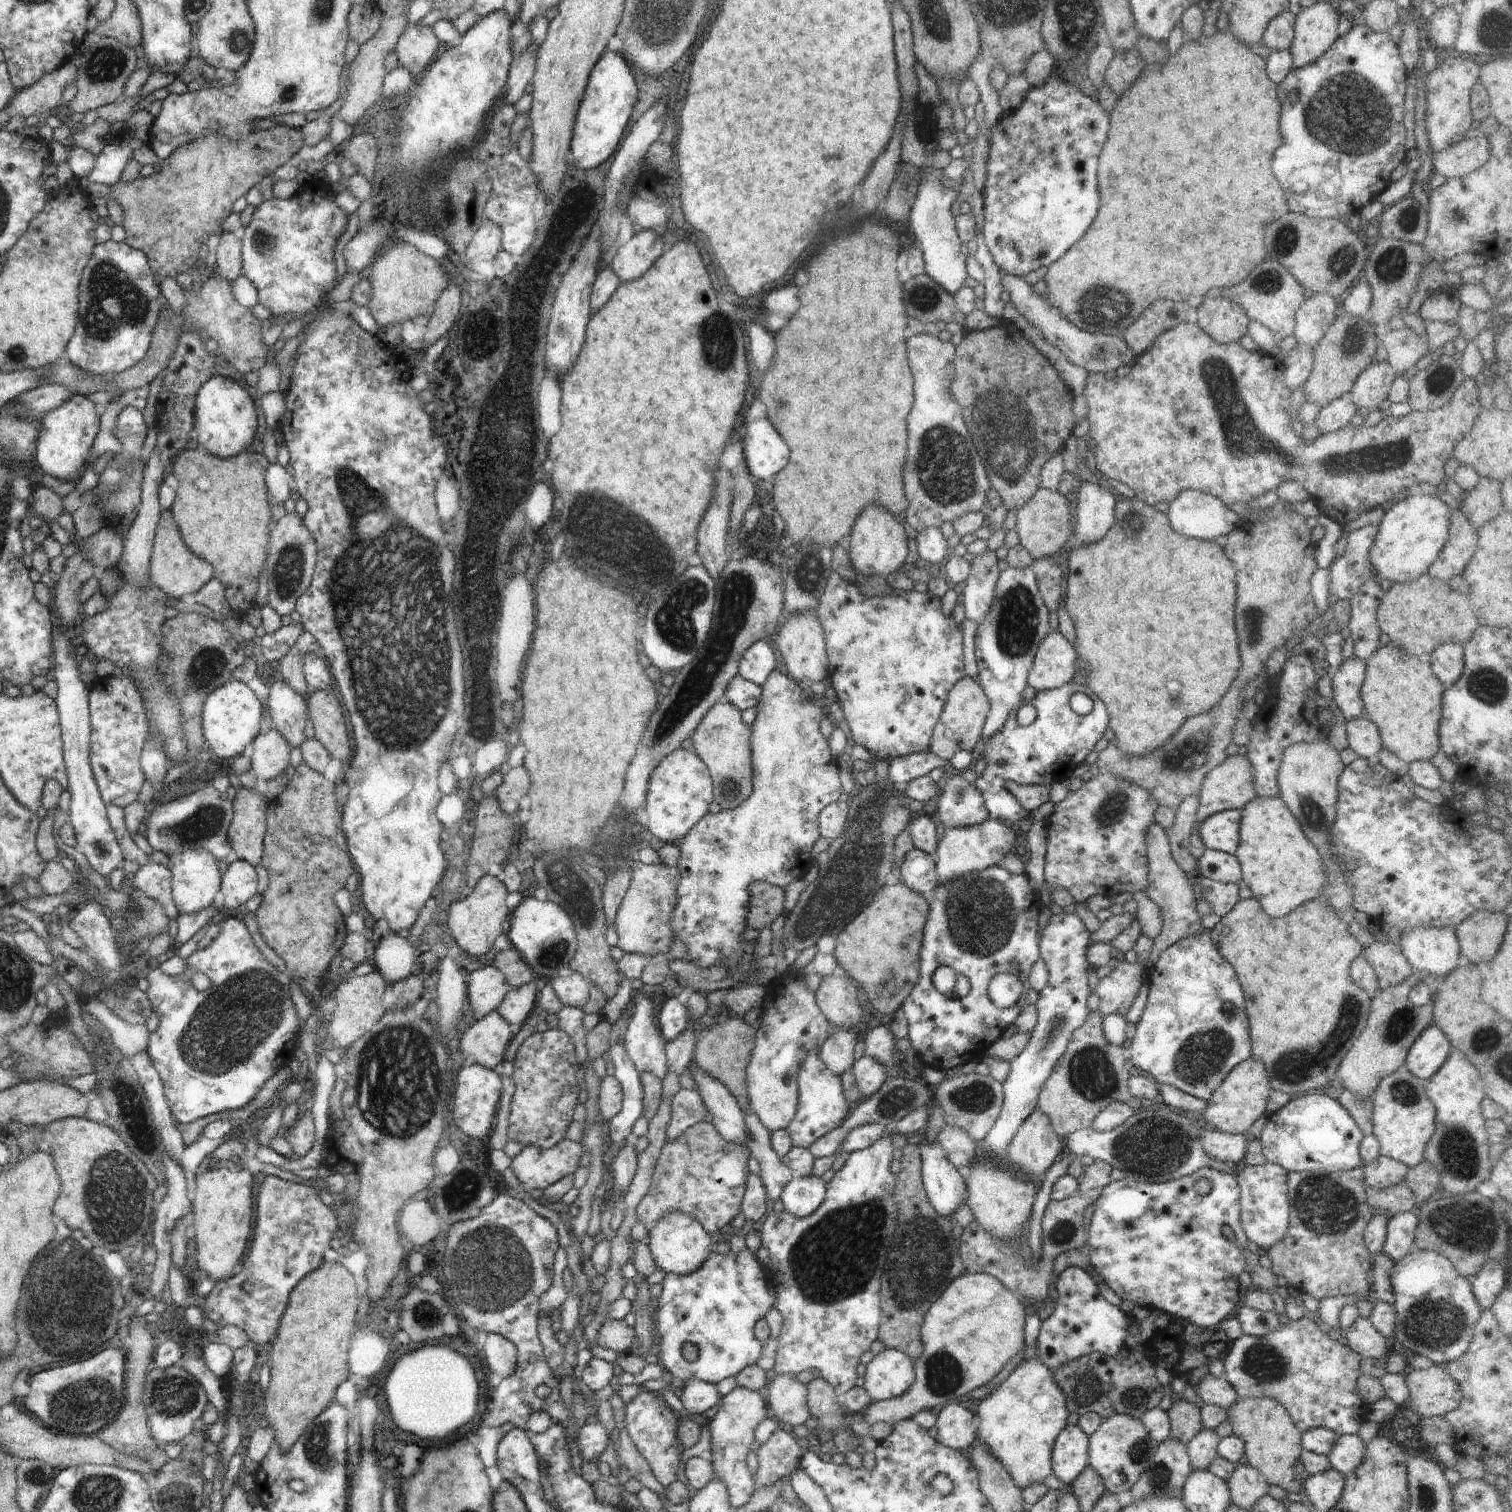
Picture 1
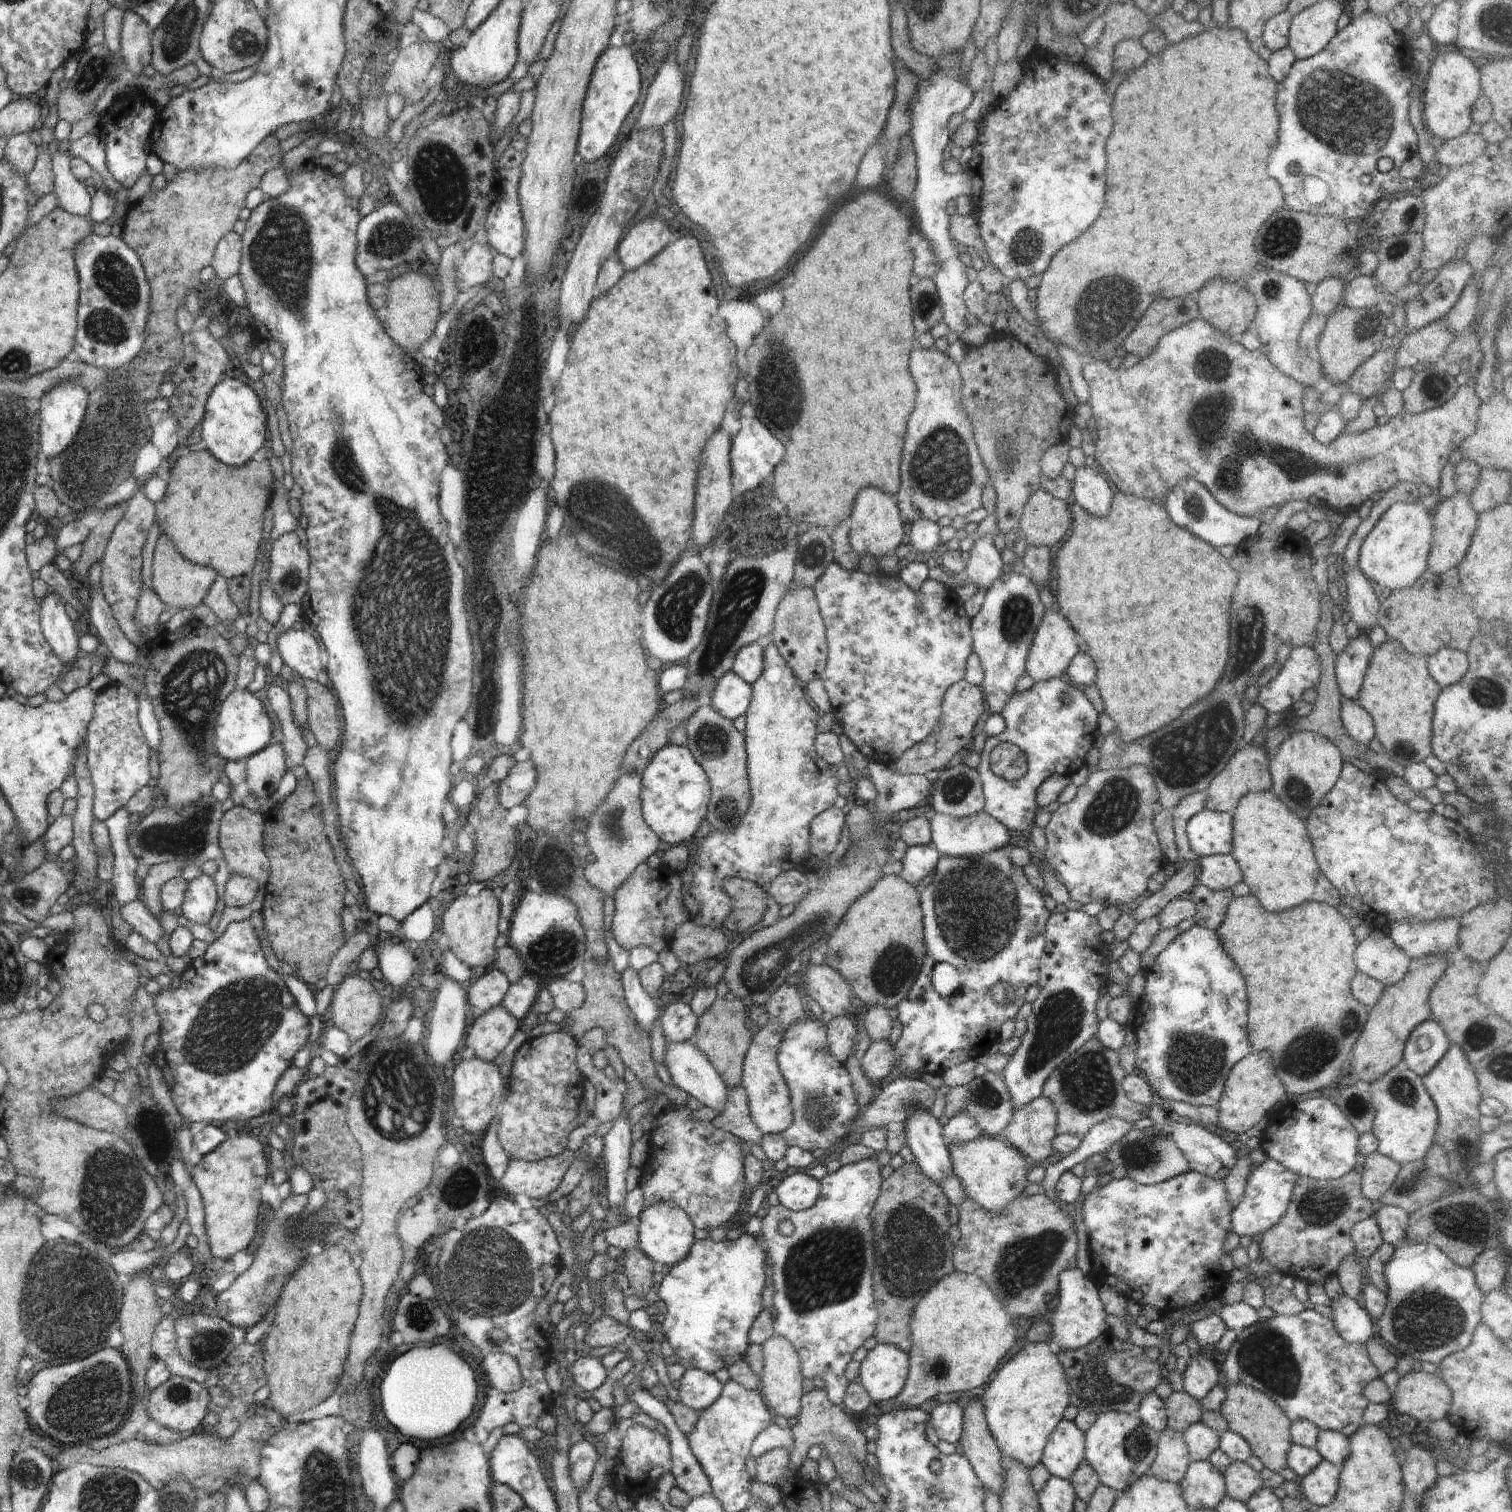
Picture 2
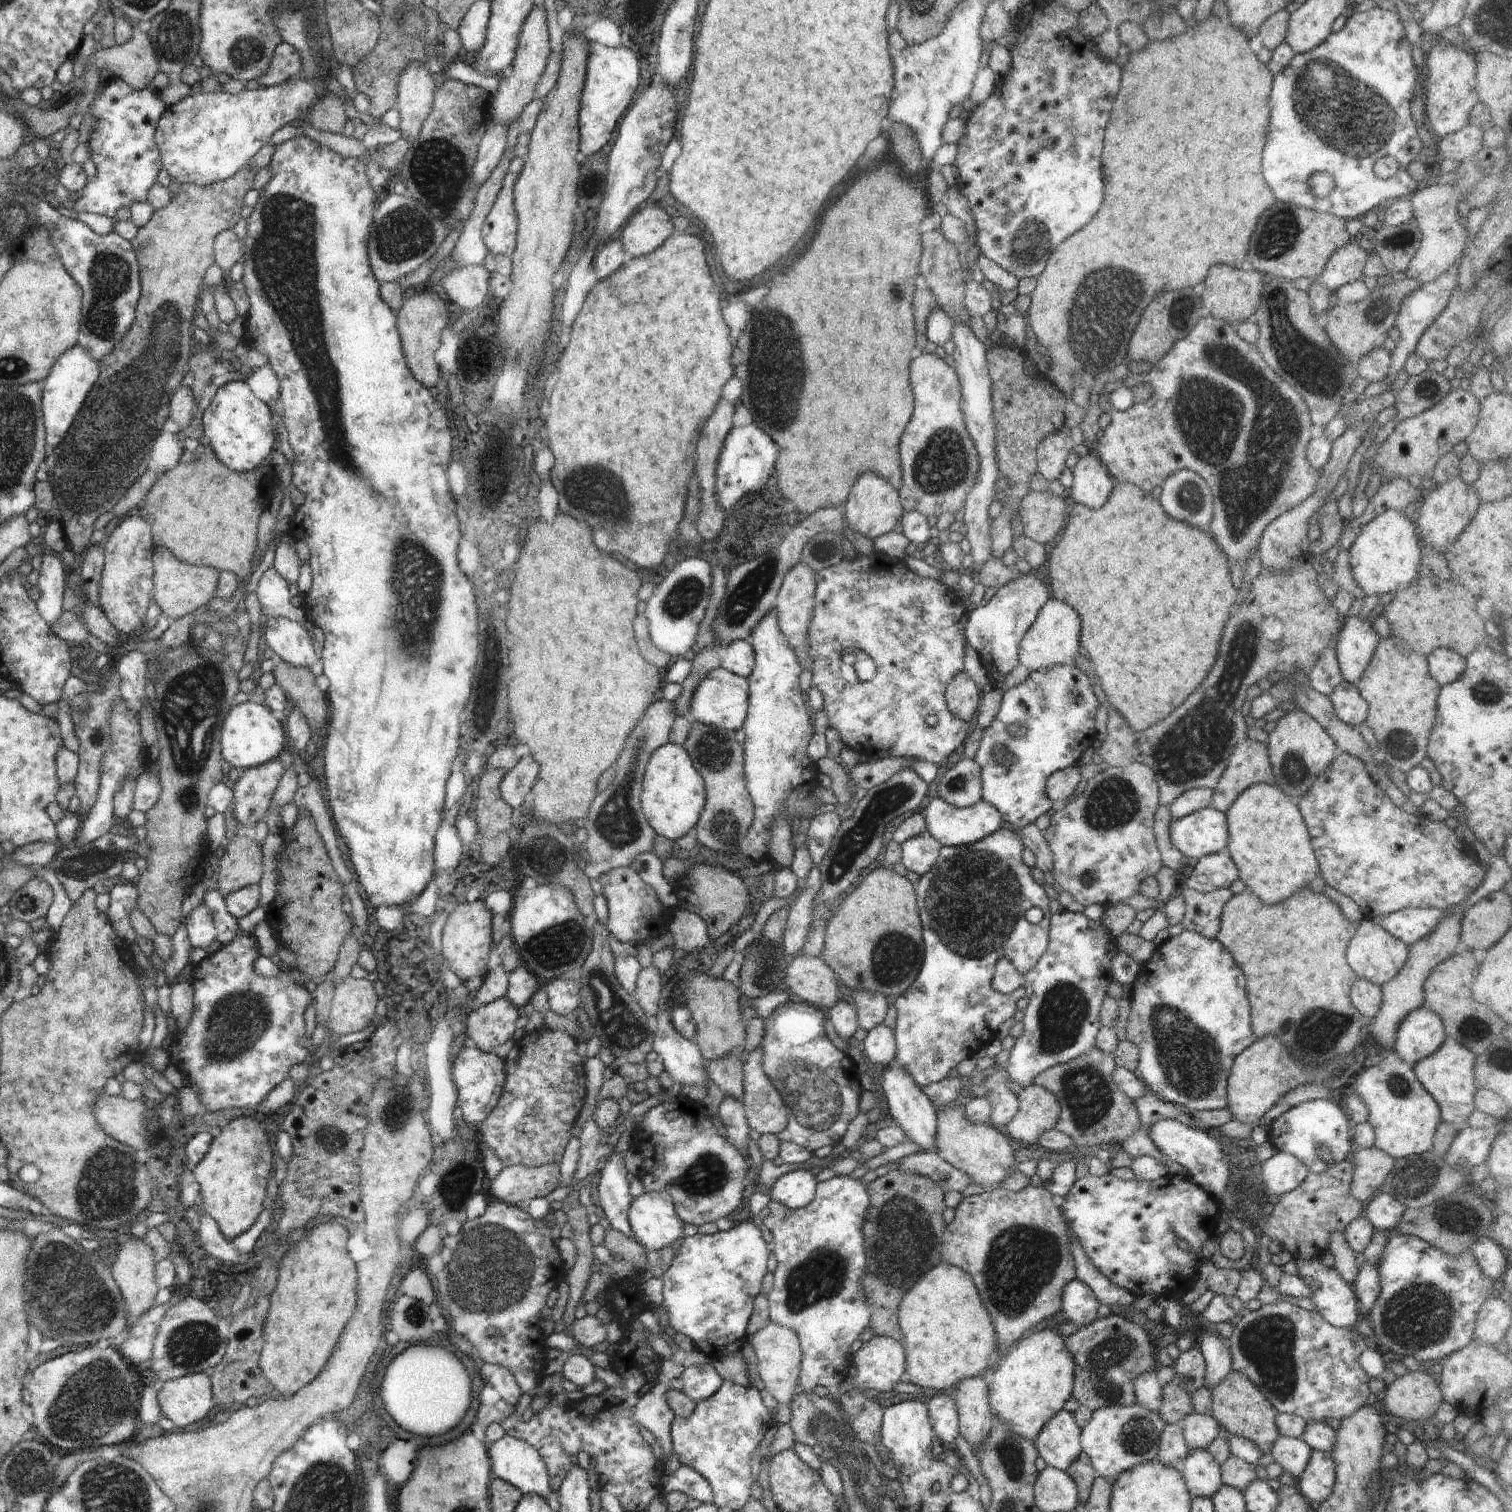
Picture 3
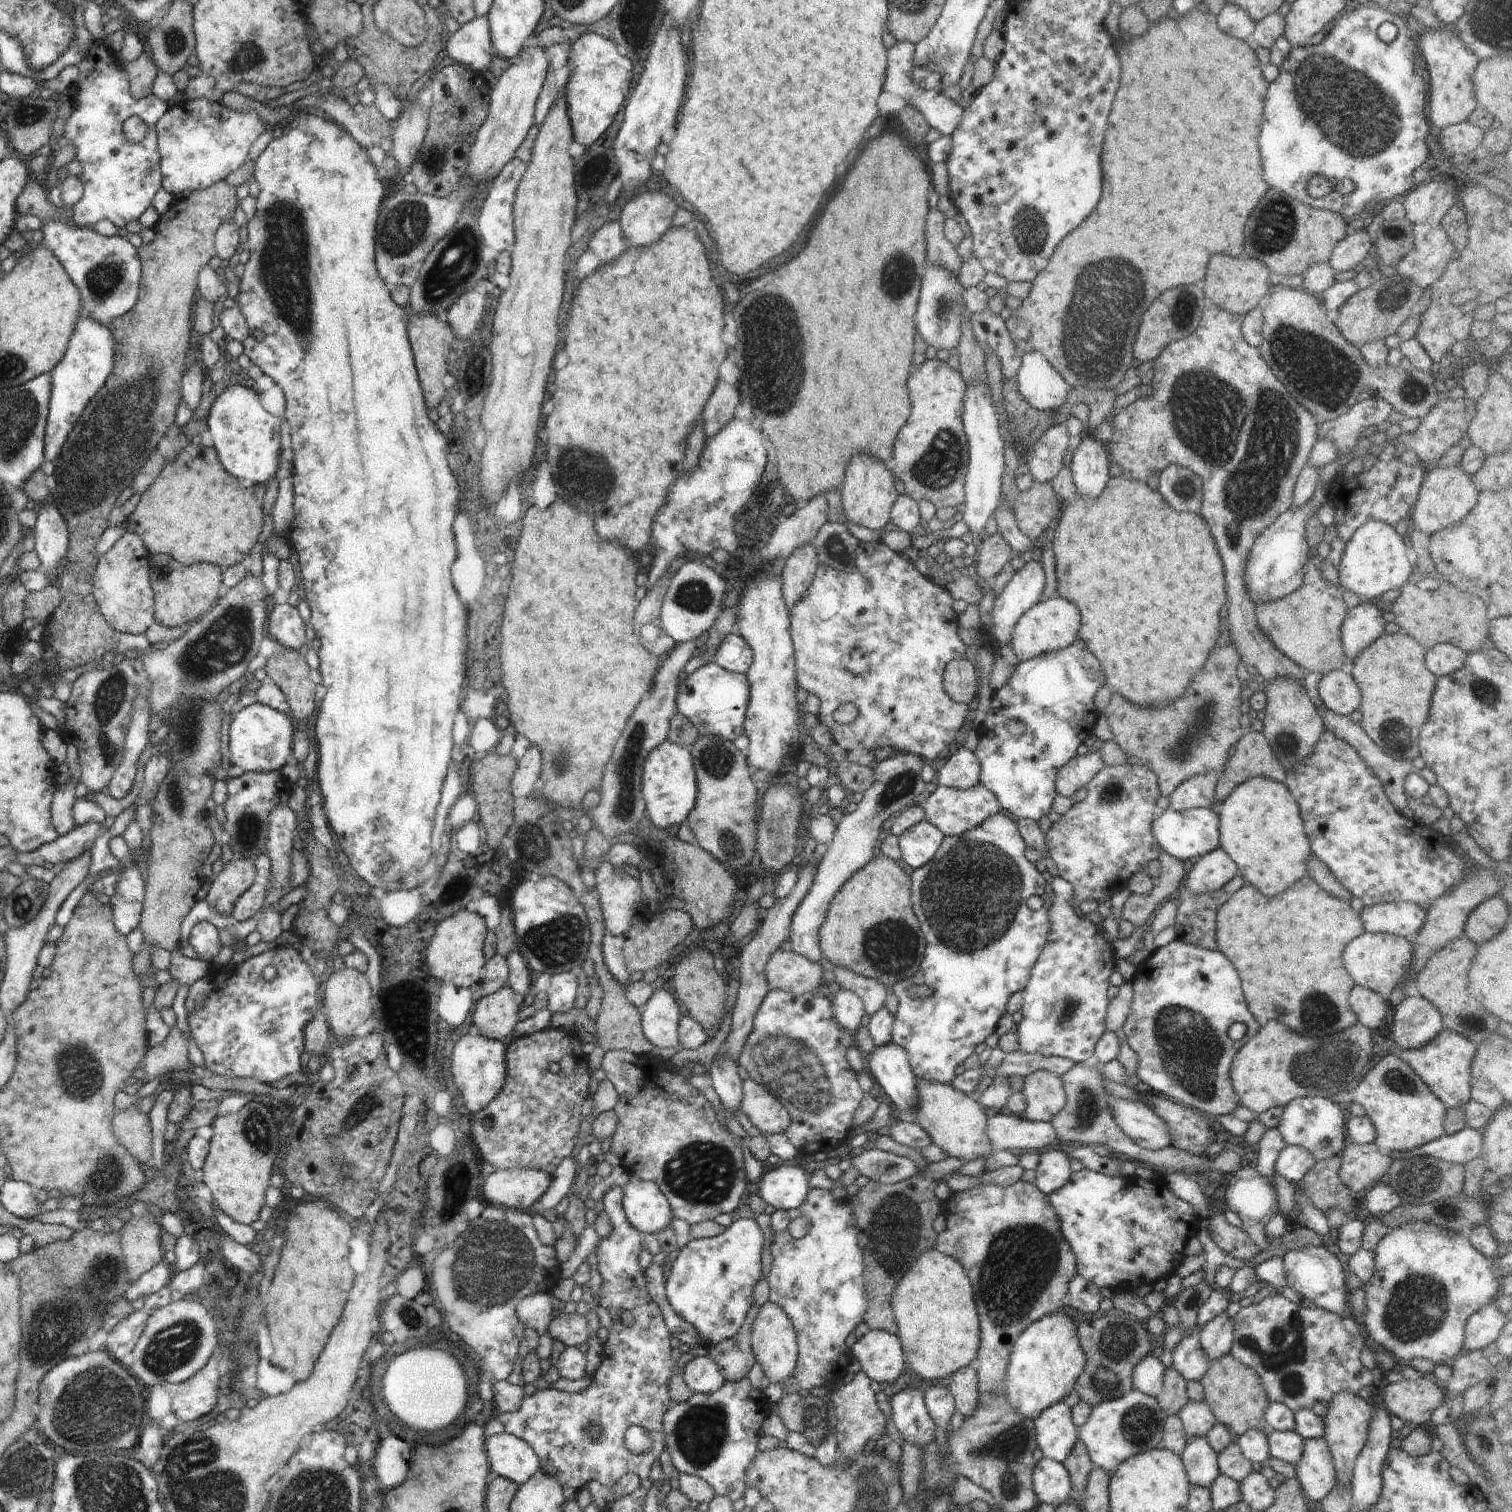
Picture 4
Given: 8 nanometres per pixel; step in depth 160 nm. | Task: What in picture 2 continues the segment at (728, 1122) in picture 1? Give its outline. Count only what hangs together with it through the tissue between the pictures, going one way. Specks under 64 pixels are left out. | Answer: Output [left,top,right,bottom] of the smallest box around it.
[664,1040,728,1114]

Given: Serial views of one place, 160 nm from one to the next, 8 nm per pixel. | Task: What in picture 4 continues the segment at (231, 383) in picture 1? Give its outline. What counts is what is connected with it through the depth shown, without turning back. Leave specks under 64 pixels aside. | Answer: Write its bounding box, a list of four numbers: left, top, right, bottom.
[207,385,282,485]

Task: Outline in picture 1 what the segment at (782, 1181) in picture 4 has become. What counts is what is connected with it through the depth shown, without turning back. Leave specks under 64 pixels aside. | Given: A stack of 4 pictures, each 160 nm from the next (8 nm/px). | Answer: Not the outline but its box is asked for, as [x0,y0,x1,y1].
[780,1176,827,1218]

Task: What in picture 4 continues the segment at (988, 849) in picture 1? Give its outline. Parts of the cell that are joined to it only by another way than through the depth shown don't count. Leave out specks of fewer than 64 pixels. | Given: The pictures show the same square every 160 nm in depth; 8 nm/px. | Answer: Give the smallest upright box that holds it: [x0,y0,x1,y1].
[921,784,1002,837]

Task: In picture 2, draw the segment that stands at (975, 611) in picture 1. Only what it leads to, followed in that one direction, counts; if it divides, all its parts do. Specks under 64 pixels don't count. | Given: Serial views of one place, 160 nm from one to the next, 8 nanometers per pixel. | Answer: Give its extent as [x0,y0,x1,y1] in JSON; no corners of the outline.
[966,534,1007,590]

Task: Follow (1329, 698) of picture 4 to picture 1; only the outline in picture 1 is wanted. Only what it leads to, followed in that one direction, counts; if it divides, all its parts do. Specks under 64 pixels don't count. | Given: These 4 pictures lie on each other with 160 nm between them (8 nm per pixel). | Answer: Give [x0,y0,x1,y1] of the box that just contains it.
[1344,715,1383,760]

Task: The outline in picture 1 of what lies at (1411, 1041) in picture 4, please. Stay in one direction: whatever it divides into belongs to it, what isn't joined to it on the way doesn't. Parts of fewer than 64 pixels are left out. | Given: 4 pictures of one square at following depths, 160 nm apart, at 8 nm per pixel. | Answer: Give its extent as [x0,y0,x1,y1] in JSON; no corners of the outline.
[1403,1024,1451,1081]

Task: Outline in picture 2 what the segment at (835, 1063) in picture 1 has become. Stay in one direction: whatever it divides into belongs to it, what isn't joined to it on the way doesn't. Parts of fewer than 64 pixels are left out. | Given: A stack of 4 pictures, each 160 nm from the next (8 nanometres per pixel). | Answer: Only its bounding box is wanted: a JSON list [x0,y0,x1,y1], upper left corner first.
[826,1015,857,1065]

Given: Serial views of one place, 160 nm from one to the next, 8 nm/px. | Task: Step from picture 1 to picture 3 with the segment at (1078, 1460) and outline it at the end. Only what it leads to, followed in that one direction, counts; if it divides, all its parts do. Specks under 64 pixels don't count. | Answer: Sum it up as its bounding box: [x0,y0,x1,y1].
[1034,1410,1082,1472]

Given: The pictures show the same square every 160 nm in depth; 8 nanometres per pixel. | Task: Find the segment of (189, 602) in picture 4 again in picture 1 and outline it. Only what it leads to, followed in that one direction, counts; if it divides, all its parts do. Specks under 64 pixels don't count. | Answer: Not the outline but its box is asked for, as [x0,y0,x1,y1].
[150,511,213,598]

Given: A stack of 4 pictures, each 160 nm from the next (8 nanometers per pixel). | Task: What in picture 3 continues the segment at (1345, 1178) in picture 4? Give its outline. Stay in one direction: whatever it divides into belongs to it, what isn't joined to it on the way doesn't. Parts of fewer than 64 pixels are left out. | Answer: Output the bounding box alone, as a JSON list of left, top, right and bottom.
[1350,1147,1396,1204]

